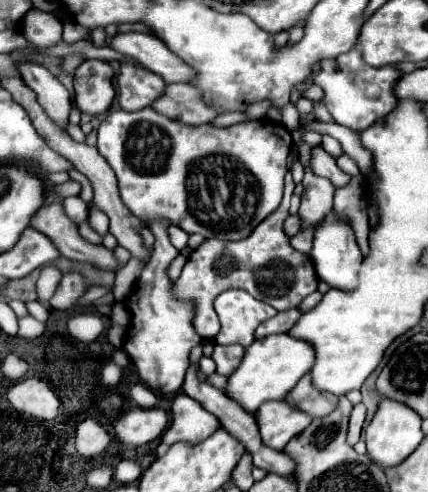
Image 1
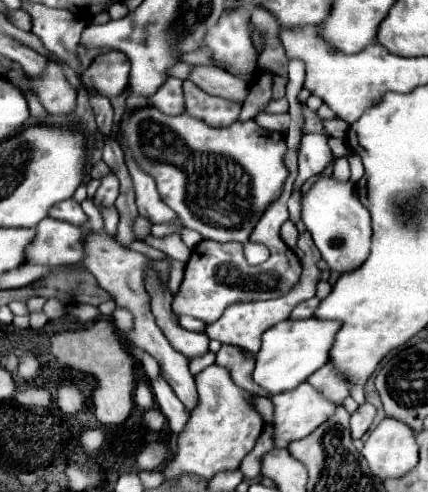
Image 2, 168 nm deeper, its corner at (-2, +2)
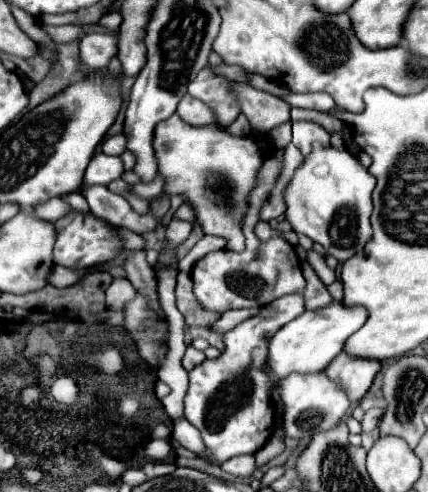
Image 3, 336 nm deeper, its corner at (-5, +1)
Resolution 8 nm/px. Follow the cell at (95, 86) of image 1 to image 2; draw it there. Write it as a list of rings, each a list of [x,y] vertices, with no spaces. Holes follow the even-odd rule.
[[[108,51],[94,59],[94,63],[86,69],[84,79],[86,85],[104,97],[120,95],[128,85],[130,61],[122,51]]]

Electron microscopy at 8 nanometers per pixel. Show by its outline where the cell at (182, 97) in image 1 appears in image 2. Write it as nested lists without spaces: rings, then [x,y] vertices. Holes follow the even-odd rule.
[[[184,81],[184,97],[188,115],[198,117],[212,127],[226,127],[240,115],[240,105],[236,105],[234,101],[212,97],[192,81]]]

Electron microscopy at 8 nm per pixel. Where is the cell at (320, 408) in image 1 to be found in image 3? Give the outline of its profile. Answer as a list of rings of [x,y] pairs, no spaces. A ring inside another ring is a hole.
[[[341,352],[323,372],[329,376],[329,380],[333,380],[345,390],[347,398],[353,404],[357,404],[373,384],[373,378],[379,372],[379,368],[381,364],[377,360],[353,358]]]

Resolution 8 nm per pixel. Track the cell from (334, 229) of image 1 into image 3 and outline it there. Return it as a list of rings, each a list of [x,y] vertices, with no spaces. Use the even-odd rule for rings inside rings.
[[[315,146],[311,156],[295,172],[291,184],[285,190],[287,220],[295,232],[319,242],[327,256],[337,258],[341,264],[357,254],[373,236],[369,216],[373,212],[371,192],[375,188],[373,176],[359,164],[359,160],[347,150]]]

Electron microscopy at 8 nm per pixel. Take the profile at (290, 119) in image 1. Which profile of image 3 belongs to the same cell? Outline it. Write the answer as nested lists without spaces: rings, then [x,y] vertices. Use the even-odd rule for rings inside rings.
[[[233,82],[231,88],[237,92],[241,114],[247,116],[253,130],[269,132],[271,128],[289,120],[291,106],[283,98],[255,90],[253,86],[243,82]]]

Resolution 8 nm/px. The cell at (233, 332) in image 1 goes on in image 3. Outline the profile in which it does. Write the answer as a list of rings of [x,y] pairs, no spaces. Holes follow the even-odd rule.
[[[301,292],[285,294],[285,296],[269,302],[255,316],[243,320],[241,324],[237,324],[235,328],[231,328],[223,334],[225,352],[221,354],[221,358],[205,360],[203,364],[199,364],[197,368],[193,368],[189,372],[189,390],[187,390],[187,396],[185,396],[185,414],[191,420],[191,424],[201,432],[201,438],[203,438],[205,448],[209,452],[211,464],[221,466],[225,460],[229,460],[233,456],[255,454],[265,444],[265,440],[269,440],[269,436],[273,434],[273,430],[275,430],[275,426],[273,426],[273,404],[271,404],[271,392],[269,392],[271,380],[269,380],[267,372],[261,370],[261,368],[265,368],[267,344],[269,344],[273,332],[277,332],[277,328],[285,326],[289,320],[301,316],[301,312],[305,312]]]

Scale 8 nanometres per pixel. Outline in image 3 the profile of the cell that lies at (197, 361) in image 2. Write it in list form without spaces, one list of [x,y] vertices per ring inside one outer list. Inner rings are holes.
[[[187,346],[187,352],[183,356],[183,368],[187,372],[191,372],[193,366],[199,366],[203,360],[205,360],[205,354],[201,350],[195,350],[193,346]]]

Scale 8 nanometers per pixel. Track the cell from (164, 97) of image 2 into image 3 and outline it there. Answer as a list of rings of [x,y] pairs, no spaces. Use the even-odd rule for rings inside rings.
[[[185,94],[177,106],[177,114],[191,126],[201,126],[201,124],[213,124],[215,122],[215,116],[213,112],[201,102],[201,100],[195,100],[193,96]]]

